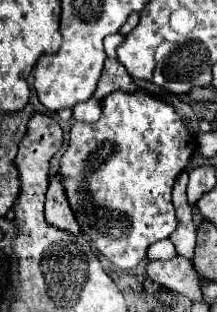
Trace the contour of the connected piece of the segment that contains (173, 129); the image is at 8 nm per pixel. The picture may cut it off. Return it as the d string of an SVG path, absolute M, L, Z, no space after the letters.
M111 93L107 95L107 99L101 101L101 109L103 109L103 115L97 123L75 123L71 127L71 133L69 133L69 147L67 151L63 153L61 161L59 161L59 177L61 177L61 185L65 189L65 195L67 195L67 201L75 213L75 219L77 223L81 225L83 233L93 241L93 245L97 247L97 251L107 257L113 265L121 267L121 269L131 269L135 265L139 265L141 259L145 259L145 251L149 245L153 245L155 241L159 239L167 239L175 227L177 227L177 219L175 219L175 211L173 211L173 205L171 205L171 187L177 179L177 175L185 169L191 153L195 151L195 137L185 129L185 125L181 123L179 115L173 111L171 105L159 101L159 99L151 99L149 95L123 95L123 93Z

